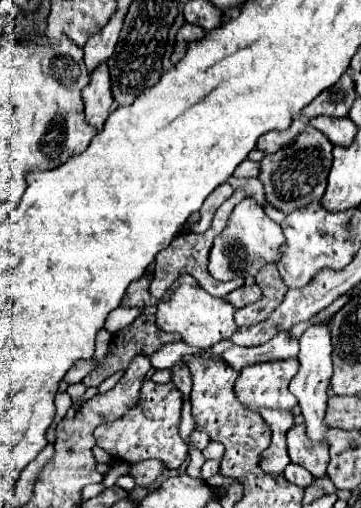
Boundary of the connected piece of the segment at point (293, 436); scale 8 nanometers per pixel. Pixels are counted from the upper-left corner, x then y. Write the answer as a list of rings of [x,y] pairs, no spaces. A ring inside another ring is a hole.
[[[292,426],[286,434],[288,454],[294,464],[304,466],[312,476],[326,474],[328,466],[328,444],[326,442],[314,442],[306,436],[306,426]]]

